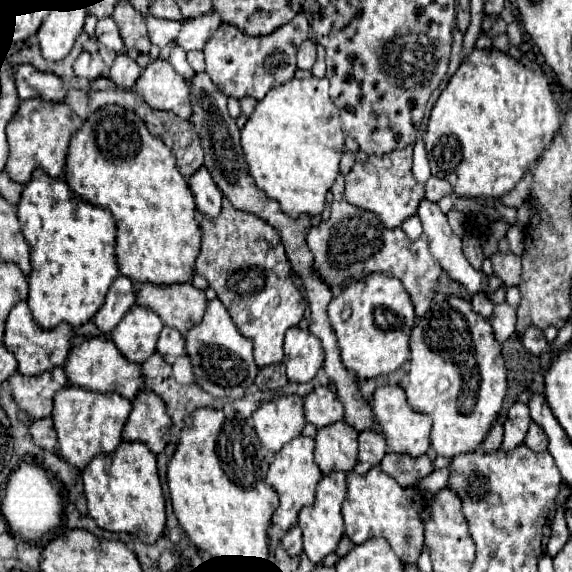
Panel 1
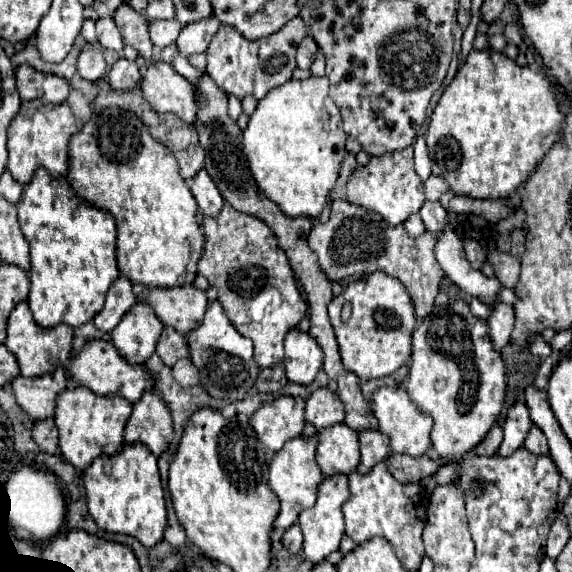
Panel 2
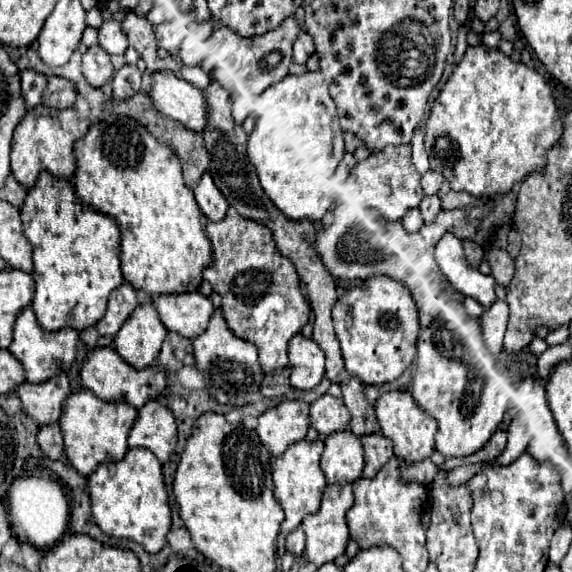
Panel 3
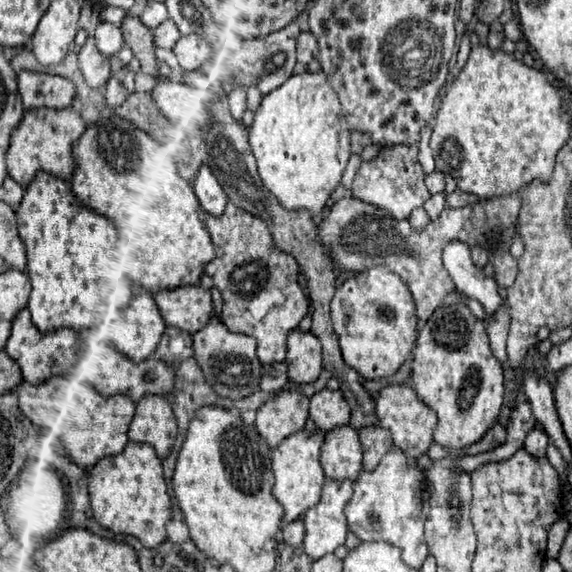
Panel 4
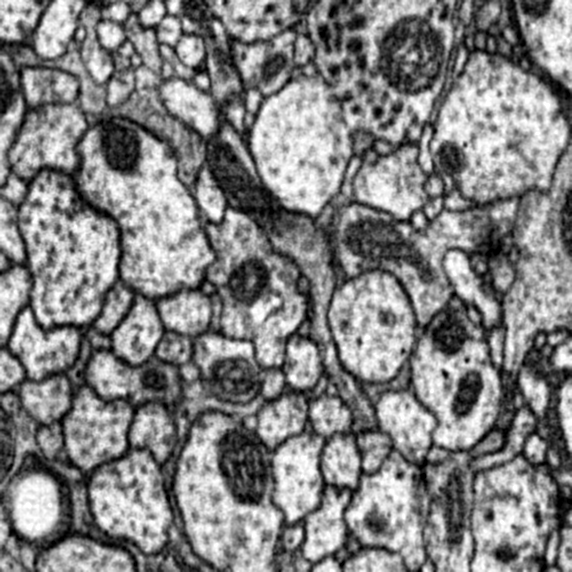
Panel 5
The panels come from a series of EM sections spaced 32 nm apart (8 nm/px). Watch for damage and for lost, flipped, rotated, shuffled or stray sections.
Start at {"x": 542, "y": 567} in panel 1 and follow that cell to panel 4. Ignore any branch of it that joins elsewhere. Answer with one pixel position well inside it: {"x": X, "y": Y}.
{"x": 552, "y": 570}

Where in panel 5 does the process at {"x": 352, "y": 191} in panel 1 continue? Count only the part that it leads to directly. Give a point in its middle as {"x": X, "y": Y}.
{"x": 395, "y": 184}

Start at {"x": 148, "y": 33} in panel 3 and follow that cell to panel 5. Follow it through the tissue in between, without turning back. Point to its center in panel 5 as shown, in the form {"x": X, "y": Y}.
{"x": 146, "y": 42}

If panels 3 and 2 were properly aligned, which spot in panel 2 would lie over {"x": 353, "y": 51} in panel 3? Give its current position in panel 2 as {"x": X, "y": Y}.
{"x": 356, "y": 55}

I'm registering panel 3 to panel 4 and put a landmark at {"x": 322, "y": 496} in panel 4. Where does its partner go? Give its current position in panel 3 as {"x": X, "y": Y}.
{"x": 324, "y": 504}

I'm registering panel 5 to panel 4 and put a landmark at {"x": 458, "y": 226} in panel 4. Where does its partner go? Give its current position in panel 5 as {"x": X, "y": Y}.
{"x": 457, "y": 230}

